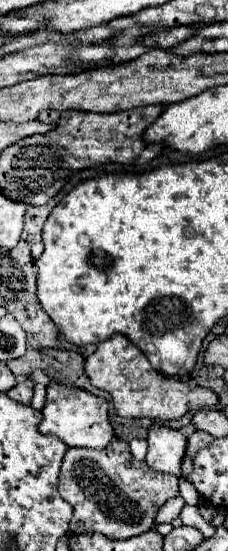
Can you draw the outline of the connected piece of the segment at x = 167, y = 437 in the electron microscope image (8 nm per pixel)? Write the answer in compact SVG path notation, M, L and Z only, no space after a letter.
M153 423L147 433L147 443L149 443L149 451L147 451L145 463L155 471L171 473L179 477L181 457L185 453L187 437L177 429Z

